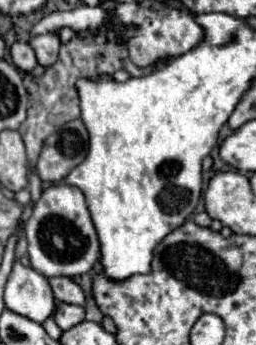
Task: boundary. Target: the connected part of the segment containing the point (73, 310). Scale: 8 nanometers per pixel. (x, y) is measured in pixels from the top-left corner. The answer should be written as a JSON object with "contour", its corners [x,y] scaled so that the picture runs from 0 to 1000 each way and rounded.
{"contour":[[[230,878],[207,907],[207,925],[238,954],[277,954],[277,942],[301,942],[332,925],[332,896],[277,878]]]}

